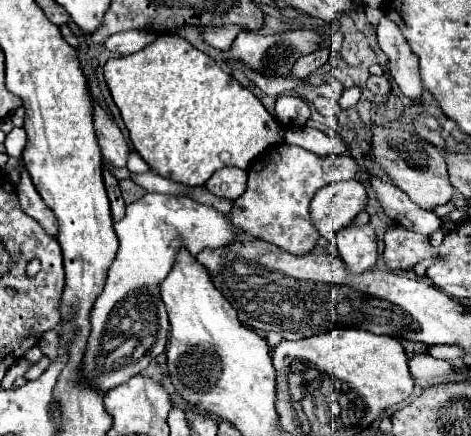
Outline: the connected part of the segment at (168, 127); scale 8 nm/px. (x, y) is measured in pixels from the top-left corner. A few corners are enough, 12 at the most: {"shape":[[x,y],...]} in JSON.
{"shape":[[181,36],[109,60],[135,150],[173,182],[285,128]]}

